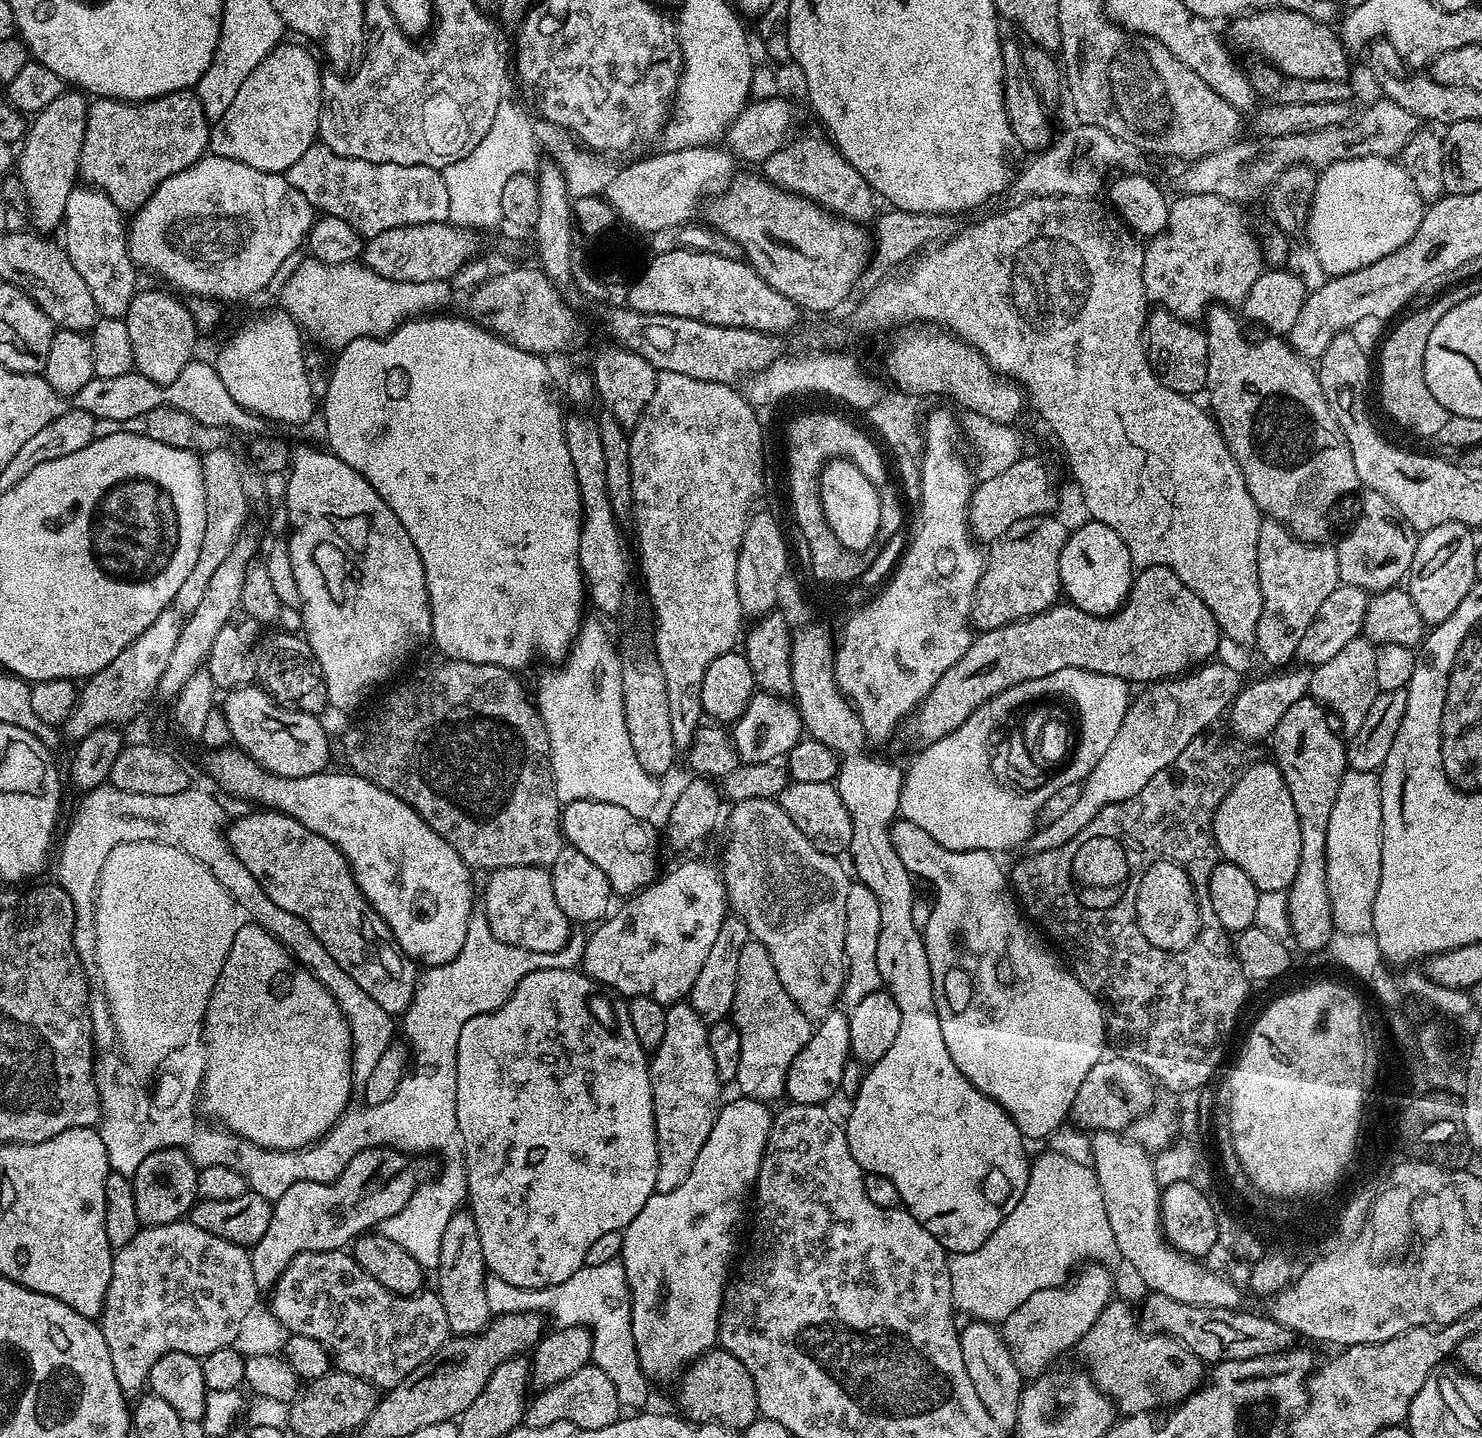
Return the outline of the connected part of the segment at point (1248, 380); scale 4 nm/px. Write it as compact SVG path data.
M1212 306L1206 313L1206 378L1212 392L1211 415L1224 435L1238 470L1242 470L1250 498L1254 498L1261 513L1284 525L1299 540L1327 541L1328 511L1339 502L1340 496L1361 487L1358 470L1354 470L1354 454L1350 454L1350 442L1346 442L1346 434L1342 434L1342 426L1338 426L1322 394L1317 369L1279 335L1272 334L1264 338L1268 340L1251 344L1246 337L1240 336L1241 321L1236 321L1232 312L1228 306Z

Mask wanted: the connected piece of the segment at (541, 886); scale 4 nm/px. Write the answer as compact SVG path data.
M510 866L497 868L489 876L492 877L484 888L482 911L498 942L531 952L557 952L566 946L574 928L566 914L562 914L558 898L554 898L552 874L548 868Z

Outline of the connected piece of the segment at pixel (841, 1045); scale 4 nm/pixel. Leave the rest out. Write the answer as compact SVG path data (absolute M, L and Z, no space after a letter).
M834 1010L813 1027L812 1037L802 1046L786 1074L784 1096L793 1104L827 1105L832 1095L837 1095L842 1086L842 1070L846 1070L852 1051L850 1050L850 1022L848 1012Z

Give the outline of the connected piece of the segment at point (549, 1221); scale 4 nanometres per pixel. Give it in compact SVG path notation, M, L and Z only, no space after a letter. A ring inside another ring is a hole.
M540 968L536 972L526 974L522 982L510 994L510 998L498 1010L478 1014L462 1026L462 1034L458 1034L458 1090L456 1091L456 1113L458 1114L458 1126L464 1134L464 1169L468 1175L468 1194L470 1197L470 1211L474 1222L478 1226L478 1238L482 1238L482 1258L484 1267L491 1275L502 1278L502 1282L510 1282L510 1286L519 1288L549 1288L558 1286L570 1278L579 1268L584 1267L586 1250L597 1238L602 1238L602 1234L611 1232L623 1233L623 1230L630 1221L646 1206L646 1202L656 1191L656 1175L658 1174L658 1146L656 1145L656 1128L654 1126L654 1106L652 1105L652 1076L648 1073L650 1063L649 1053L638 1042L638 1037L634 1034L634 1026L630 1023L630 1010L628 1009L628 1000L619 995L612 988L607 988L604 984L597 984L594 978L590 978L583 970L575 968Z

